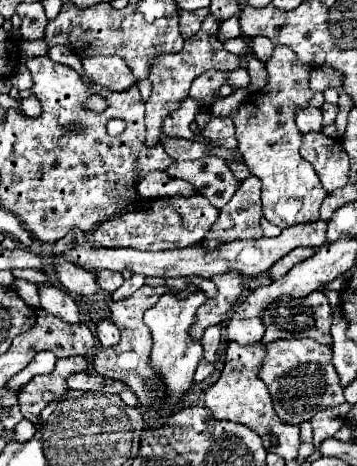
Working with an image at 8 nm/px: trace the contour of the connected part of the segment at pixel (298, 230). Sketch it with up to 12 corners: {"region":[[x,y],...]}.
{"region":[[327,222],[275,238],[139,252],[95,248],[81,230],[53,244],[79,268],[143,276],[259,276],[297,246],[319,250]]}

